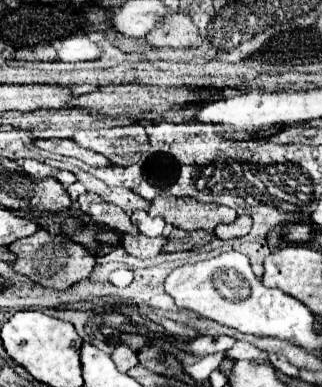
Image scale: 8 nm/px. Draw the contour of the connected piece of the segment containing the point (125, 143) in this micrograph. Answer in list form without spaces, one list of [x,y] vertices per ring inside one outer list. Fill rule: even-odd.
[[[140,124],[78,130],[72,140],[86,150],[106,156],[116,166],[132,166],[148,150],[148,136]]]

